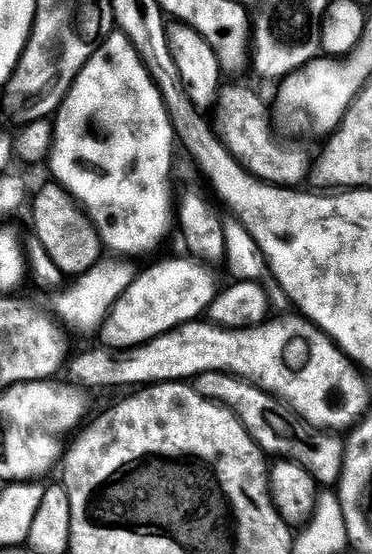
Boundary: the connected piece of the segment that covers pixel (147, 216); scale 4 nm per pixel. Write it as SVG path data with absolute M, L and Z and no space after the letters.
M118 31L110 33L102 41L99 49L89 59L89 63L85 63L85 67L77 75L73 87L67 92L67 98L60 105L58 113L54 114L53 124L55 127L55 142L51 144L51 155L49 158L51 173L55 176L52 178L79 202L87 218L95 224L100 241L103 242L110 252L112 249L113 252L124 253L127 257L133 256L134 253L153 252L170 235L170 229L173 229L177 221L177 213L173 208L173 197L171 201L171 168L175 165L177 138L174 127L171 126L171 119L167 113L166 103L163 101L163 96L151 72L148 71L142 59L139 58L139 53L135 50L133 42L124 33Z

